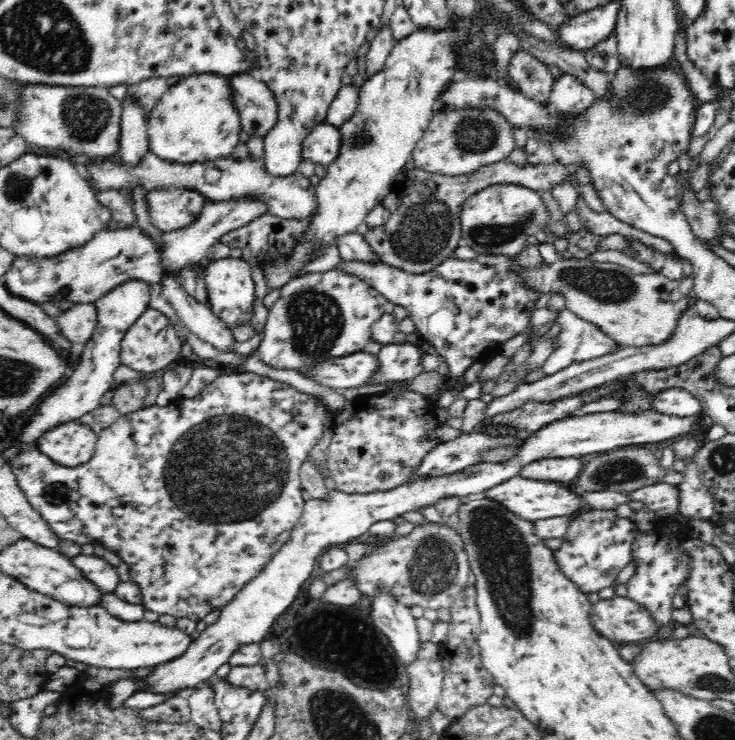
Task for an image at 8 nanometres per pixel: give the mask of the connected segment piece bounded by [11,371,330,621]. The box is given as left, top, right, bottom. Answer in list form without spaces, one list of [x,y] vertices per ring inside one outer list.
[[[246,371],[229,375],[220,374],[193,398],[176,398],[164,407],[154,404],[142,407],[137,412],[121,415],[109,428],[98,431],[95,454],[85,464],[76,467],[61,466],[43,454],[36,445],[22,446],[22,454],[16,454],[14,458],[11,458],[11,467],[18,487],[60,541],[70,541],[80,545],[100,545],[116,553],[128,565],[131,580],[140,588],[141,604],[145,610],[152,610],[160,615],[170,614],[177,619],[184,617],[198,621],[208,616],[212,610],[220,610],[234,600],[245,584],[270,563],[278,549],[282,548],[286,540],[290,538],[300,518],[301,506],[305,504],[301,497],[303,489],[299,478],[300,469],[302,464],[310,458],[310,450],[322,438],[325,425],[329,423],[329,420],[330,415],[326,413],[325,405],[320,401],[320,397],[308,392],[300,392],[285,382]]]

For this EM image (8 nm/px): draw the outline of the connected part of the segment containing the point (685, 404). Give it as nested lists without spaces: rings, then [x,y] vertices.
[[[670,388],[652,396],[657,412],[674,416],[695,416],[703,413],[701,401],[684,388]]]

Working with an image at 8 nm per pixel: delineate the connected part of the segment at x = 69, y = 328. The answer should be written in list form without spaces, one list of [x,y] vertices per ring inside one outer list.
[[[73,303],[61,315],[55,317],[59,332],[70,342],[86,344],[97,325],[94,303]]]

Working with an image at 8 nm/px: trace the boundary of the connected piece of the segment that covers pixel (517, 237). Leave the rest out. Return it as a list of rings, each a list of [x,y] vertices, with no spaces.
[[[514,183],[493,184],[472,195],[460,214],[461,243],[479,255],[514,257],[528,245],[528,236],[548,228],[551,213],[537,190]]]

